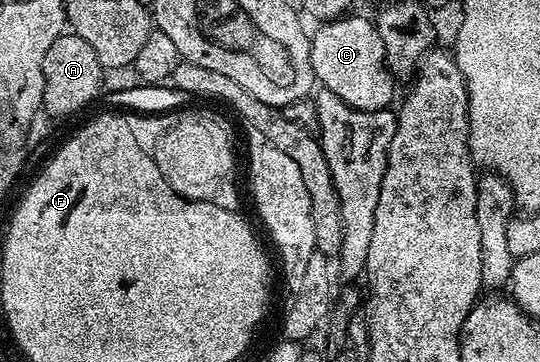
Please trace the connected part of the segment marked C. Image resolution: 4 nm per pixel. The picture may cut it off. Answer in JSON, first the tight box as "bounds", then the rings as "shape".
{"bounds":[309,16,394,110],"shape":[[[342,16],[329,21],[317,31],[312,31],[309,51],[313,77],[324,89],[335,92],[356,110],[383,110],[393,98],[394,75],[385,64],[385,49],[376,25],[365,18]]]}

